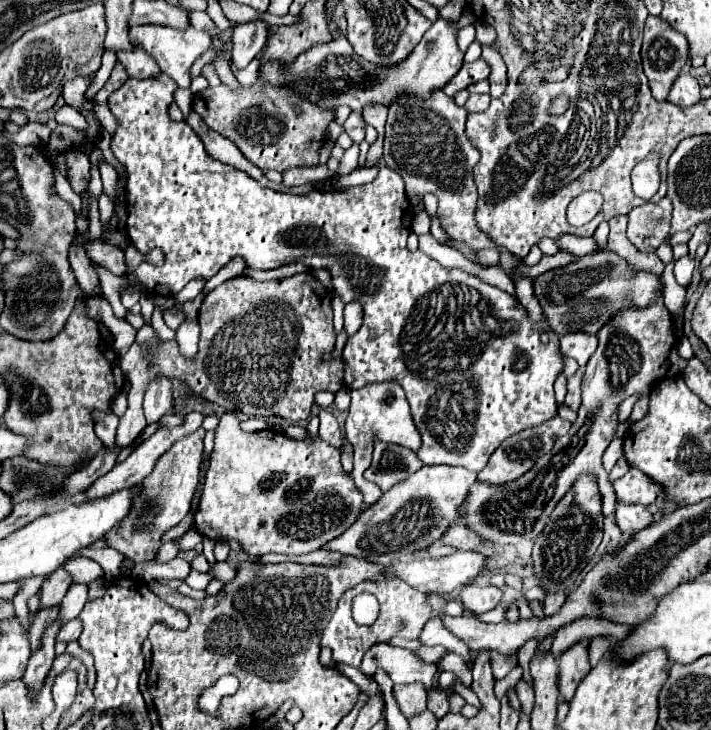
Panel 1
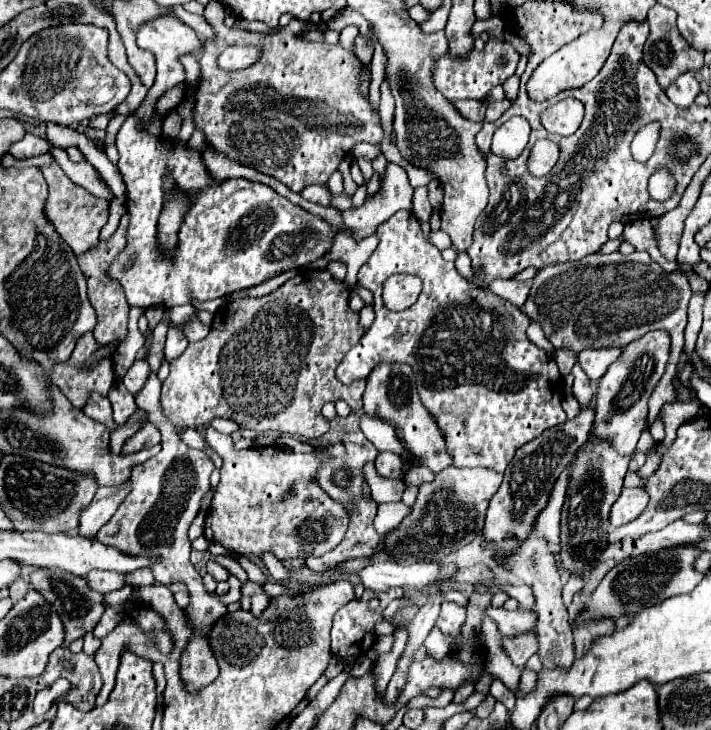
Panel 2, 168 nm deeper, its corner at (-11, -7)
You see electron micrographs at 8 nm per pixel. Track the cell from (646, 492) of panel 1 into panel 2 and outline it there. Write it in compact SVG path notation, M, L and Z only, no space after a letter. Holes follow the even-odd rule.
M623 488L619 500L615 502L615 506L611 506L611 526L617 528L631 522L631 518L643 512L643 506L647 506L647 492L643 488Z

